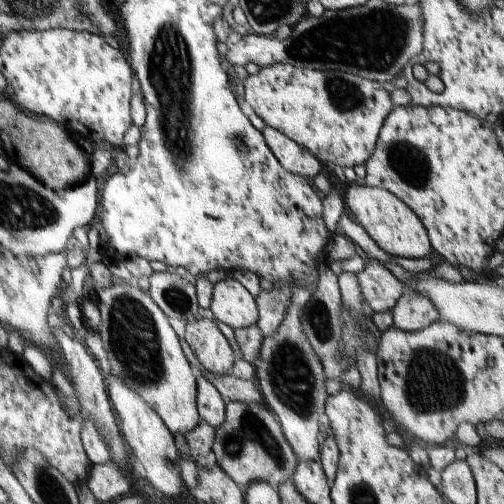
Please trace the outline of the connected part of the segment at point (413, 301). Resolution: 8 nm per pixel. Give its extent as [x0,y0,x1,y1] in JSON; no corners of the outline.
[391,286,440,331]

